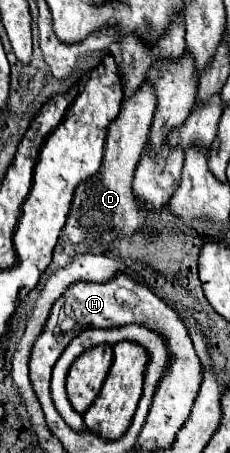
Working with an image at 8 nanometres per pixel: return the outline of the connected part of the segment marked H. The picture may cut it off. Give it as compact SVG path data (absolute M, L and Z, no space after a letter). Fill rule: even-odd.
M117 273L107 283L89 283L89 281L77 281L67 287L67 291L53 303L53 309L49 313L49 319L33 343L31 359L29 359L29 375L33 389L41 401L47 425L61 425L61 415L53 405L49 381L51 381L51 369L59 355L65 351L69 341L75 337L75 331L87 329L87 327L99 327L99 329L111 329L111 327L123 327L129 323L141 323L149 327L151 331L167 337L167 349L171 355L171 367L167 371L167 377L183 377L183 423L189 417L189 411L195 403L199 385L201 385L201 361L193 349L193 343L189 339L189 333L183 325L183 321L177 317L177 313L167 307L147 285L139 283L135 277L127 273Z

